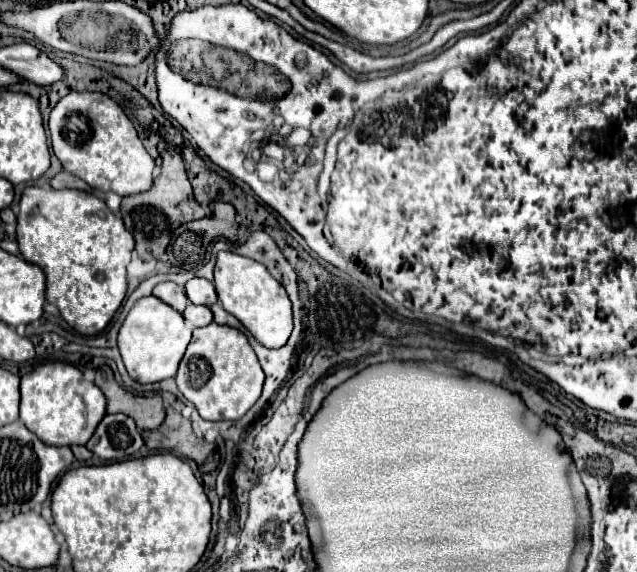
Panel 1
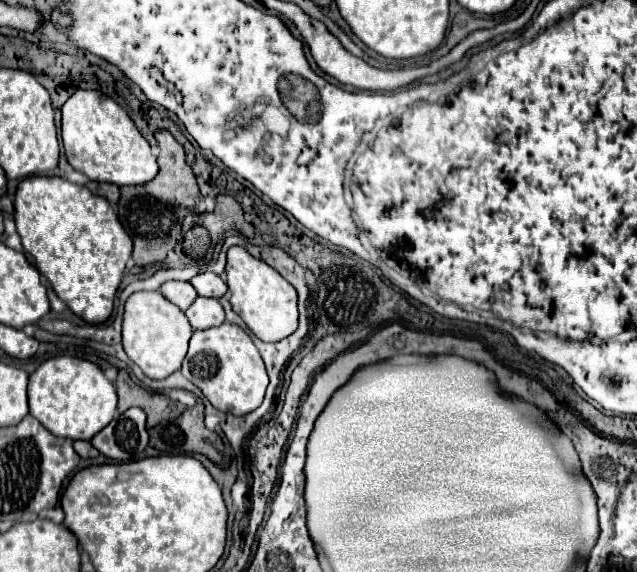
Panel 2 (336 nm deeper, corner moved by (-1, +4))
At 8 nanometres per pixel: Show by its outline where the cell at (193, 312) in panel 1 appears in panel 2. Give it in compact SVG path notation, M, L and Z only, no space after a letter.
M196 298L194 304L186 310L186 316L196 330L212 328L224 322L224 308L216 298Z

